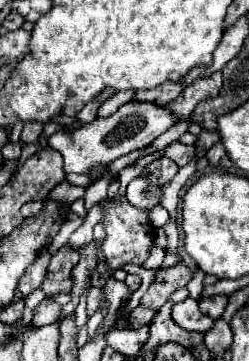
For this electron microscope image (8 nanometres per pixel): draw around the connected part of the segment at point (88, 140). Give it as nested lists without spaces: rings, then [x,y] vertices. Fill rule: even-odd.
[[[127,102],[115,114],[107,118],[95,118],[91,124],[81,126],[73,132],[58,131],[49,138],[48,143],[56,144],[56,149],[63,154],[63,170],[65,174],[77,172],[87,174],[93,166],[107,166],[115,158],[125,156],[137,148],[149,146],[159,134],[169,130],[175,124],[171,112],[167,108],[153,106],[149,102]]]

